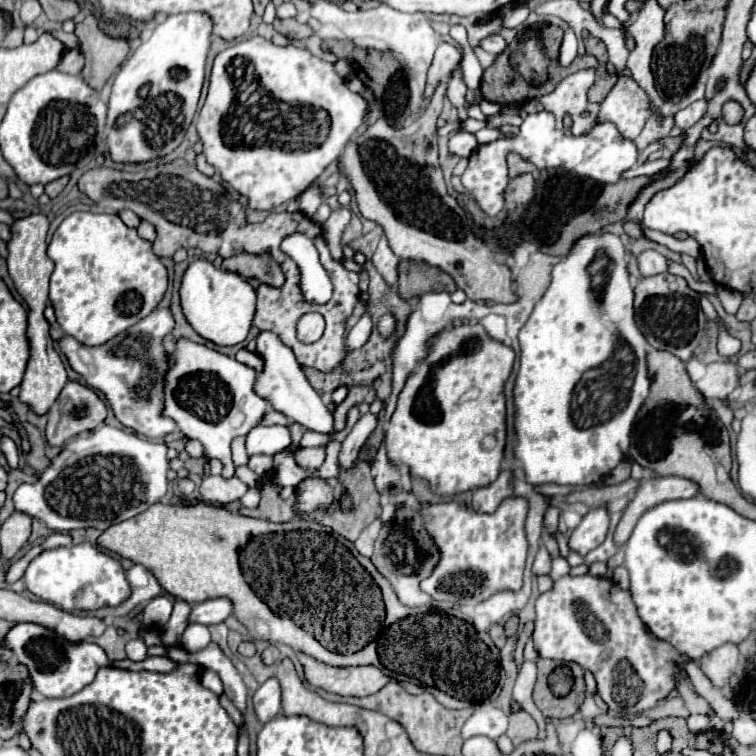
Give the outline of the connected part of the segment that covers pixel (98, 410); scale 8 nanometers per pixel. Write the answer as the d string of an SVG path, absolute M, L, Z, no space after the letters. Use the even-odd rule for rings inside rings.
M69 381L47 415L47 441L51 445L63 445L77 433L101 425L107 417L107 407L91 387Z

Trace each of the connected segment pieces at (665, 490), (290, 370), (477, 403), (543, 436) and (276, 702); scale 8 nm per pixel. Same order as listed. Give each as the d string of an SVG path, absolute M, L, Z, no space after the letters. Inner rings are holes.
M655 477L645 481L629 501L629 505L623 511L623 517L615 529L615 543L621 545L629 539L635 523L639 517L649 511L651 507L671 501L671 499L687 499L687 497L697 497L699 495L699 485L691 483L691 479L683 477Z
M261 331L255 351L265 359L265 367L255 383L257 395L265 397L277 411L287 415L291 421L299 421L303 427L317 433L333 433L333 417L329 415L323 397L309 385L293 351L287 345L283 345L279 337L271 331Z
M461 323L447 327L429 339L429 351L417 369L407 377L405 387L397 397L397 409L391 415L385 447L393 463L405 463L409 471L429 481L437 495L453 495L467 489L489 485L501 471L503 451L507 443L507 407L505 381L515 363L513 347L489 337L481 323ZM485 435L495 435L497 445L489 451L481 447Z
M595 233L595 235L583 235L579 237L571 251L553 267L553 281L547 289L547 293L541 297L541 301L535 305L529 321L523 325L519 333L519 373L515 381L515 431L517 431L517 447L515 457L523 463L527 481L533 485L541 483L557 483L557 485L589 485L605 479L617 465L627 457L629 445L631 445L631 427L635 423L635 415L639 413L639 407L643 407L643 399L647 399L647 391L651 385L649 371L647 371L647 341L639 327L635 325L635 309L633 309L633 287L629 285L629 269L627 269L627 255L625 247L619 239L619 235L613 233Z
M275 677L267 679L253 695L253 707L255 707L255 715L261 723L271 721L279 709L281 709L281 689Z

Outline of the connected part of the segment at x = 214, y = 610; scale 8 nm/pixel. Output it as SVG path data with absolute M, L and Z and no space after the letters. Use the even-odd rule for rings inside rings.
M217 597L217 599L207 599L201 603L195 603L189 619L193 623L213 625L213 623L223 623L231 613L233 613L233 603L225 597Z

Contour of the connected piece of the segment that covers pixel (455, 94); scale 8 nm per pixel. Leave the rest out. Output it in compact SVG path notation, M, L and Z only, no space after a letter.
M455 71L455 73L453 73L453 79L451 79L449 85L447 85L447 97L449 97L451 105L455 105L455 107L459 109L459 117L461 117L461 119L467 119L467 113L465 113L465 109L463 109L465 93L467 93L467 87L465 87L465 83L463 83L463 79L461 79L461 73Z

